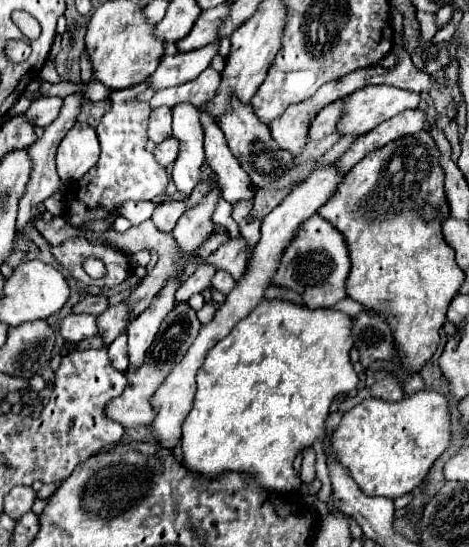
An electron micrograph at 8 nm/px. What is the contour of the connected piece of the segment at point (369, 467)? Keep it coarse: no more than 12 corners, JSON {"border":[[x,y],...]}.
{"border":[[367,399],[331,439],[359,489],[397,499],[451,447],[449,399]]}

